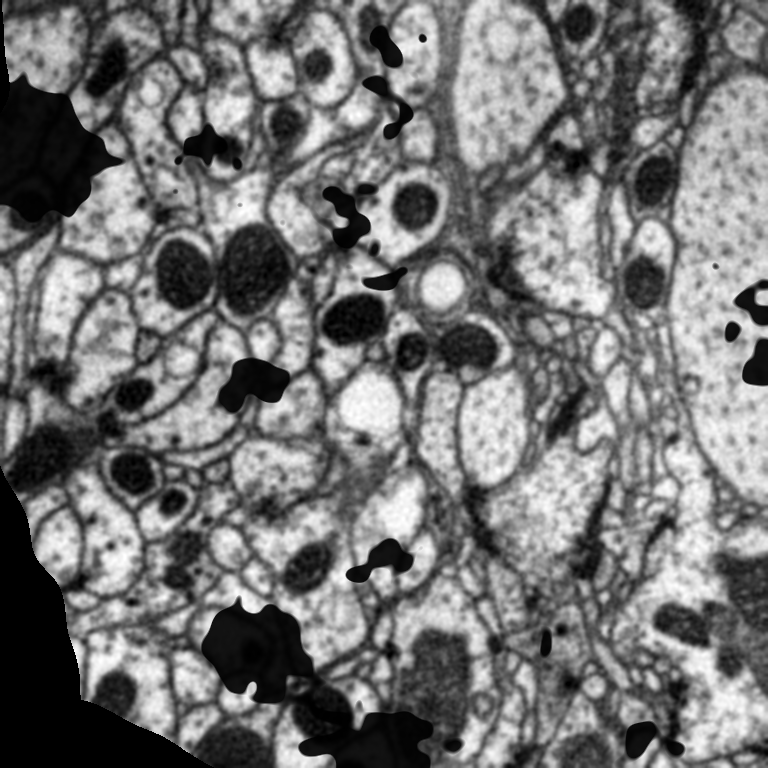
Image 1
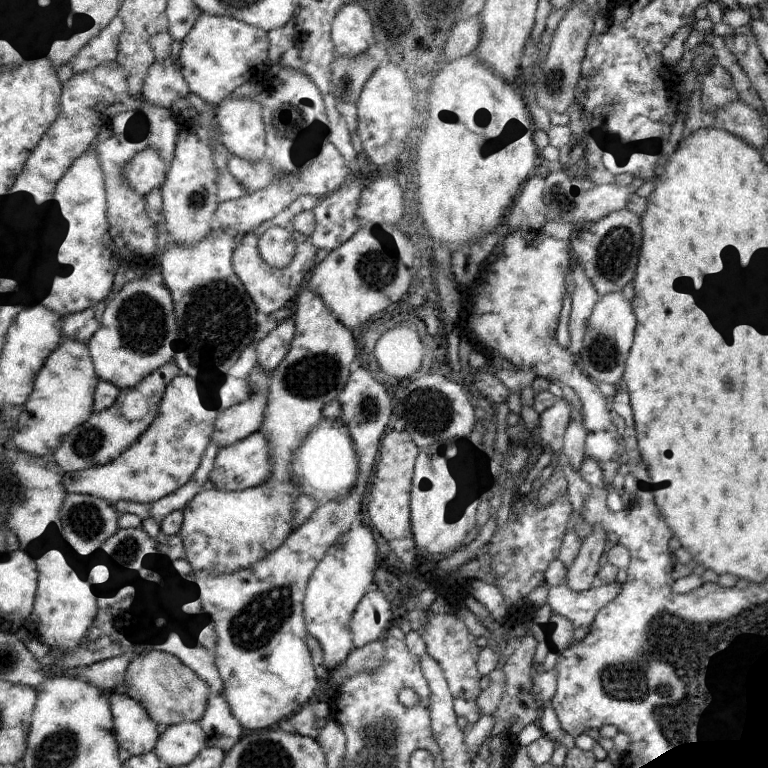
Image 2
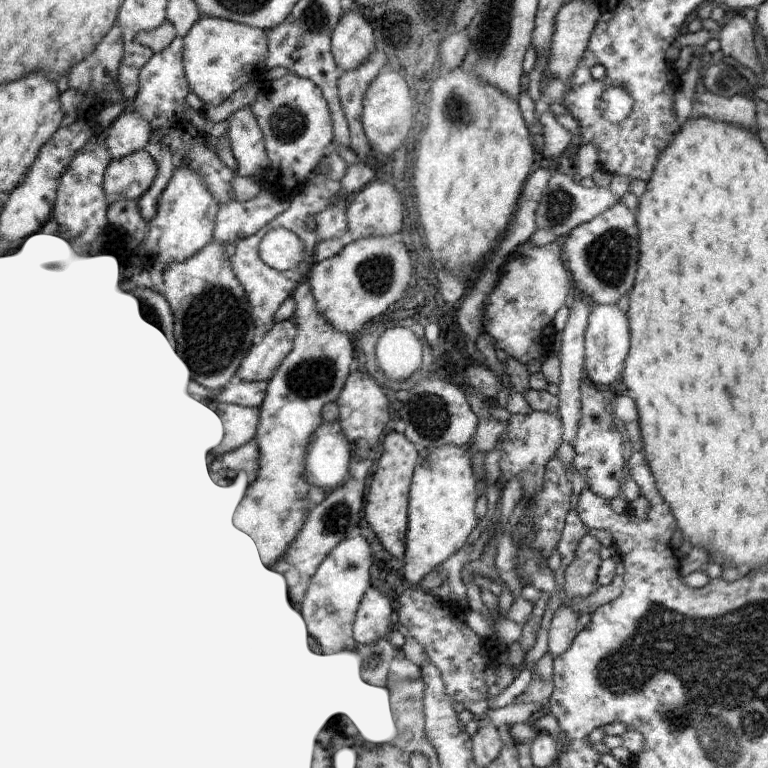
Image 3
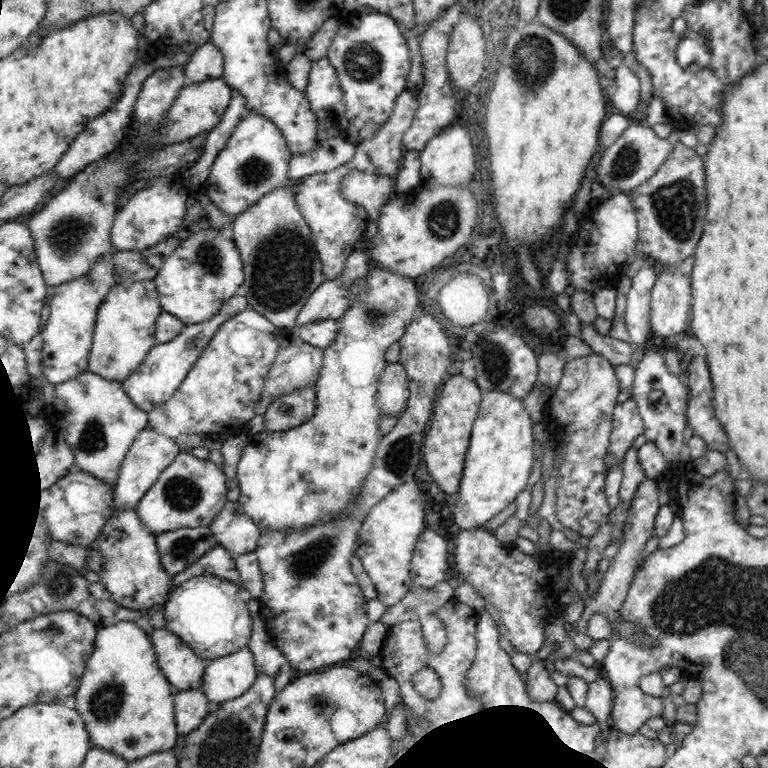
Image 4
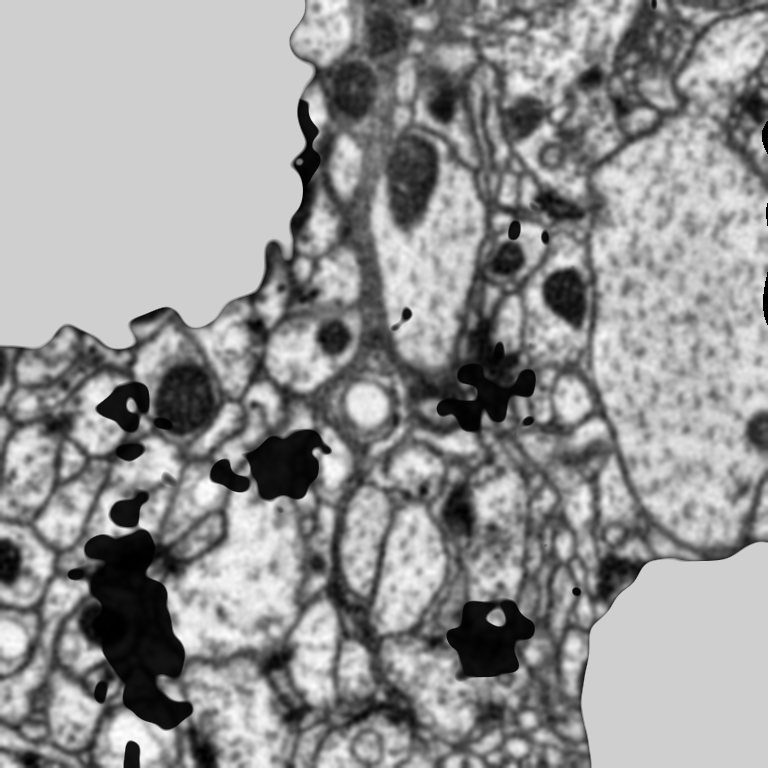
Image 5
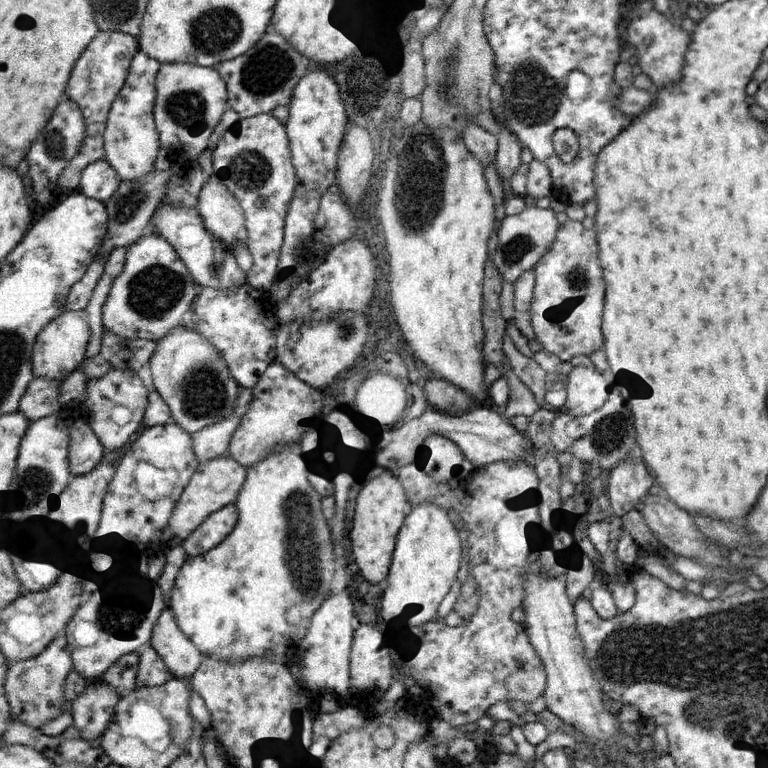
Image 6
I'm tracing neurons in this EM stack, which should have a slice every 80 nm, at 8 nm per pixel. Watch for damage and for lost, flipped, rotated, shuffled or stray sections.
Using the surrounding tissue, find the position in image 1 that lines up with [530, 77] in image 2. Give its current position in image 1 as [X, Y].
[558, 14]

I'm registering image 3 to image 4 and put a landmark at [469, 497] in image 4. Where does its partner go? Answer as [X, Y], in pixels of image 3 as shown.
[410, 556]

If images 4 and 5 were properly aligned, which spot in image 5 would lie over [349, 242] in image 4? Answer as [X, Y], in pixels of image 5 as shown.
[246, 357]

